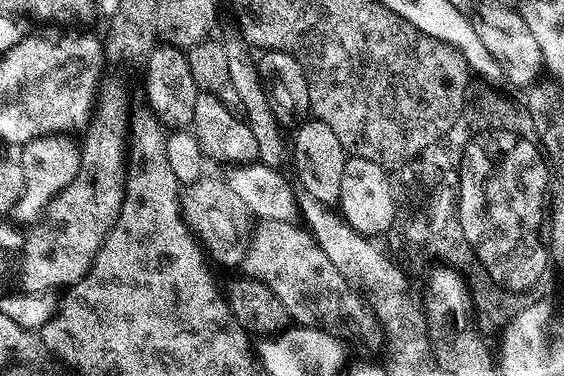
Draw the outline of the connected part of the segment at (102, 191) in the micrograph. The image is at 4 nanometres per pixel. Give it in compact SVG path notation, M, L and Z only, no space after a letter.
M105 82L99 88L98 110L91 116L90 122L87 124L87 126L89 125L88 132L85 133L84 139L82 138L80 168L78 173L74 173L74 181L70 181L70 185L66 185L66 189L62 189L62 193L58 193L52 198L42 218L27 232L22 254L18 259L21 283L19 286L23 290L55 292L56 287L70 289L74 286L83 275L87 275L92 267L92 262L98 257L104 242L120 217L120 210L124 204L124 193L128 185L127 162L130 152L128 87L124 83L107 83Z

